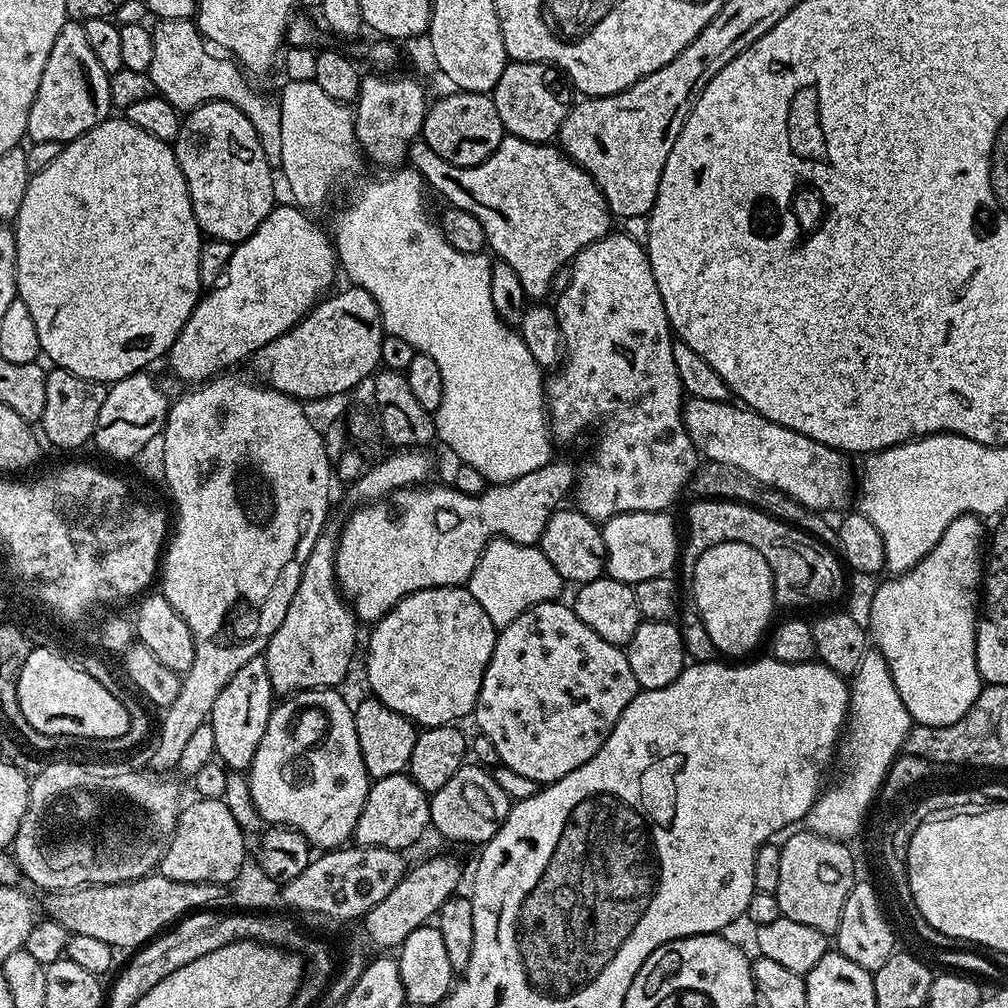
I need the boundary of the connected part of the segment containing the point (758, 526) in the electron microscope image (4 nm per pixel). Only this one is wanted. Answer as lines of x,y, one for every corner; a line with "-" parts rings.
696,498
693,501
688,508
688,536
686,532
682,540
682,564
685,564
685,569
691,570
698,558
710,550
710,546
718,546
722,542
742,542
746,546
754,546
754,550
766,558
766,566
770,566
774,578
776,603
781,609
828,604
843,590
845,569
837,553
803,528
775,520
761,508
739,504
737,500

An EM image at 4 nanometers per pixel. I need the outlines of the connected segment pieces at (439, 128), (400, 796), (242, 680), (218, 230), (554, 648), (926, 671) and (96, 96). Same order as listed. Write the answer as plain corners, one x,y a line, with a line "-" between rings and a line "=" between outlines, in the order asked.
452,90
449,96
429,103
422,140
438,158
459,168
473,168
486,162
486,158
498,150
505,134
502,118
498,118
498,106
494,106
491,95
=
404,772
390,774
390,778
372,780
368,797
362,806
362,814
358,818
355,843
361,848
395,848
397,850
405,850
404,848
410,847
411,844
418,843
423,838
424,831
429,831
432,823
430,806
428,805
429,799
429,793
423,792
418,786
418,782
414,782
411,776
=
263,658
246,662
246,666
242,666
242,670
222,686
222,692
214,698
210,723
214,730
216,756
225,769
244,772
251,768
258,742
262,742
262,734
266,734
273,707
274,693
=
211,100
183,117
174,151
186,178
201,233
229,242
250,238
278,200
272,185
273,165
262,150
254,126
250,126
250,118
246,118
238,106
230,106
230,102
=
548,600
544,604
534,606
522,614
518,614
518,618
514,618
514,622
510,622
505,628
497,631
494,654
490,654
490,662
486,666
486,674
482,678
482,690
478,694
474,713
474,721
476,720
477,726
480,727
479,731
486,738
490,738
490,742
494,742
494,750
498,750
500,764
522,774
522,778
530,778
541,786
561,780
566,774
570,774
570,770
578,770
578,766
590,762
590,758
594,758
594,754
598,754
602,742
606,742
610,730
614,730
618,718
622,718
622,710
626,710
626,706
630,706
630,702
638,691
634,670
630,670
627,651
619,644
606,642
606,638
598,638
598,634
594,634
594,630
590,630
590,626
586,626
586,622
582,622
582,618
578,618
578,614
573,608
567,603
560,603
556,600
=
979,516
954,518
954,522
950,522
950,526
946,526
946,534
942,534
942,538
938,538
934,550
930,550
930,554
926,554
926,558
922,558
922,562
915,564
908,572
901,572
888,578
892,580
880,585
872,596
872,605
868,608
868,620
866,619
866,628
870,633
871,643
874,645
875,651
880,652
882,658
886,658
886,662
890,666
890,674
894,678
894,686
898,686
898,695
902,698
902,703
916,724
950,726
954,722
958,722
958,718
966,715
970,706
974,706
980,693
982,681
976,661
976,621
978,619
978,605
982,600
982,548
980,552
980,543
983,540
985,543
986,540
984,524
985,521
=
66,22
62,26
62,30
58,30
58,38
54,38
54,50
50,50
50,58
46,58
46,70
42,70
42,82
38,82
38,94
34,94
34,102
30,106
27,139
34,144
58,142
63,145
67,141
77,140
94,126
109,119
110,113
113,111
109,75
110,73
106,70
102,70
94,50
90,50
90,42
86,38
83,23

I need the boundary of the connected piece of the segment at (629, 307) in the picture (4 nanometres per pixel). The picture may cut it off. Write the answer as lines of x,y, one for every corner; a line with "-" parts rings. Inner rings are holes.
609,234
593,244
588,244
571,261
574,278
570,278
570,286
566,286
566,294
562,294
555,301
556,317
560,323
560,333
564,339
563,351
566,355
558,370
553,371
546,380
546,415
550,431
557,441
572,440
579,432
600,424
600,437
596,440
596,449
592,452
592,461
585,466
584,472
579,473
574,485
575,507
582,515
597,522
609,520
612,516
627,512
662,512
671,509
671,504
680,496
683,488
689,487
690,481
696,474
698,467
698,453
690,442
690,434
684,425
684,401
686,393
682,382
678,378
678,370
674,366
672,341
674,333
668,323
668,315
662,302
662,294
658,294
658,282
654,282
654,270
648,261
648,254
643,243
640,244
632,236
615,236

